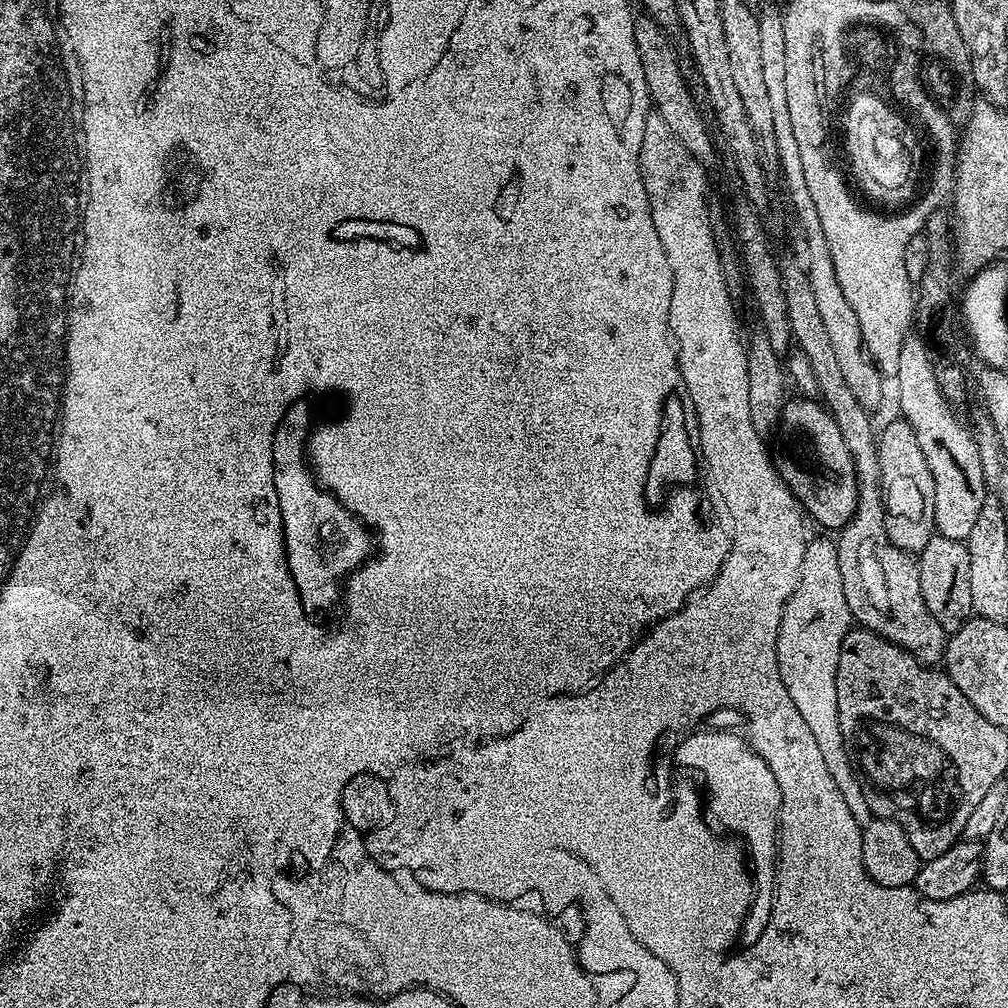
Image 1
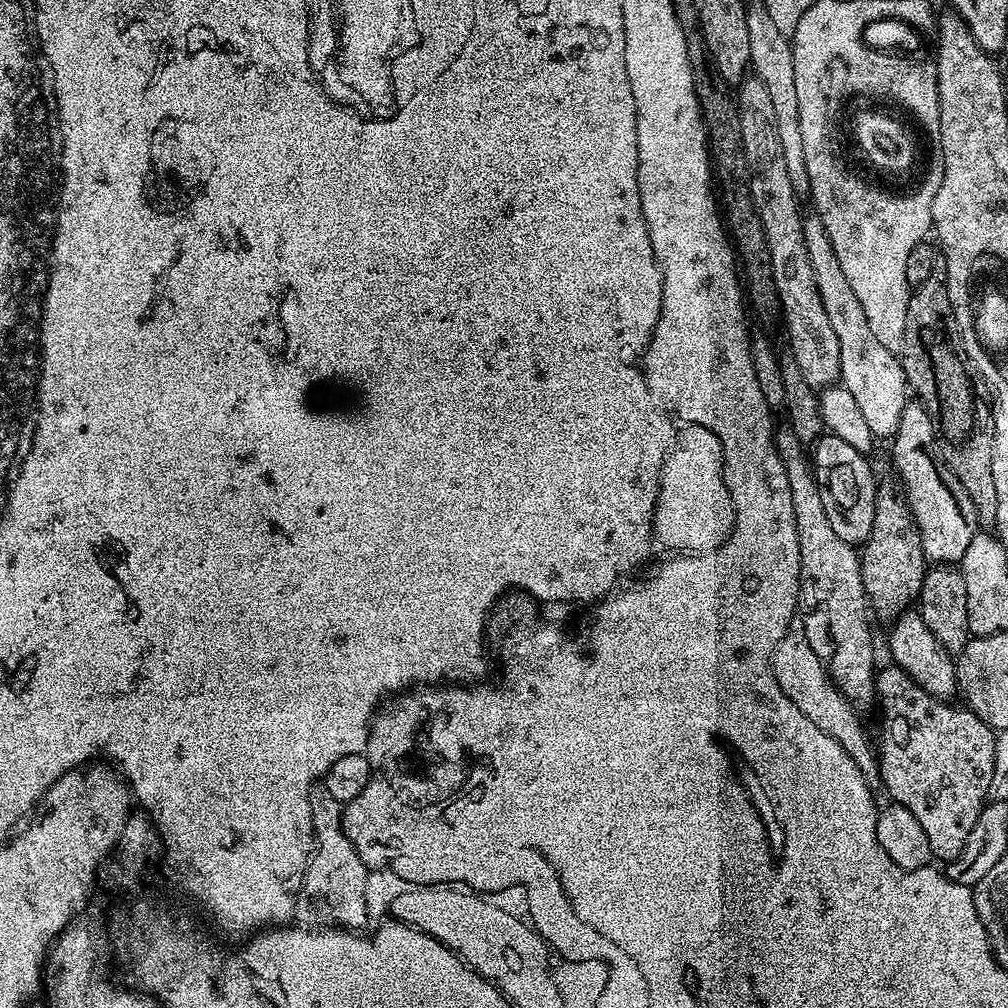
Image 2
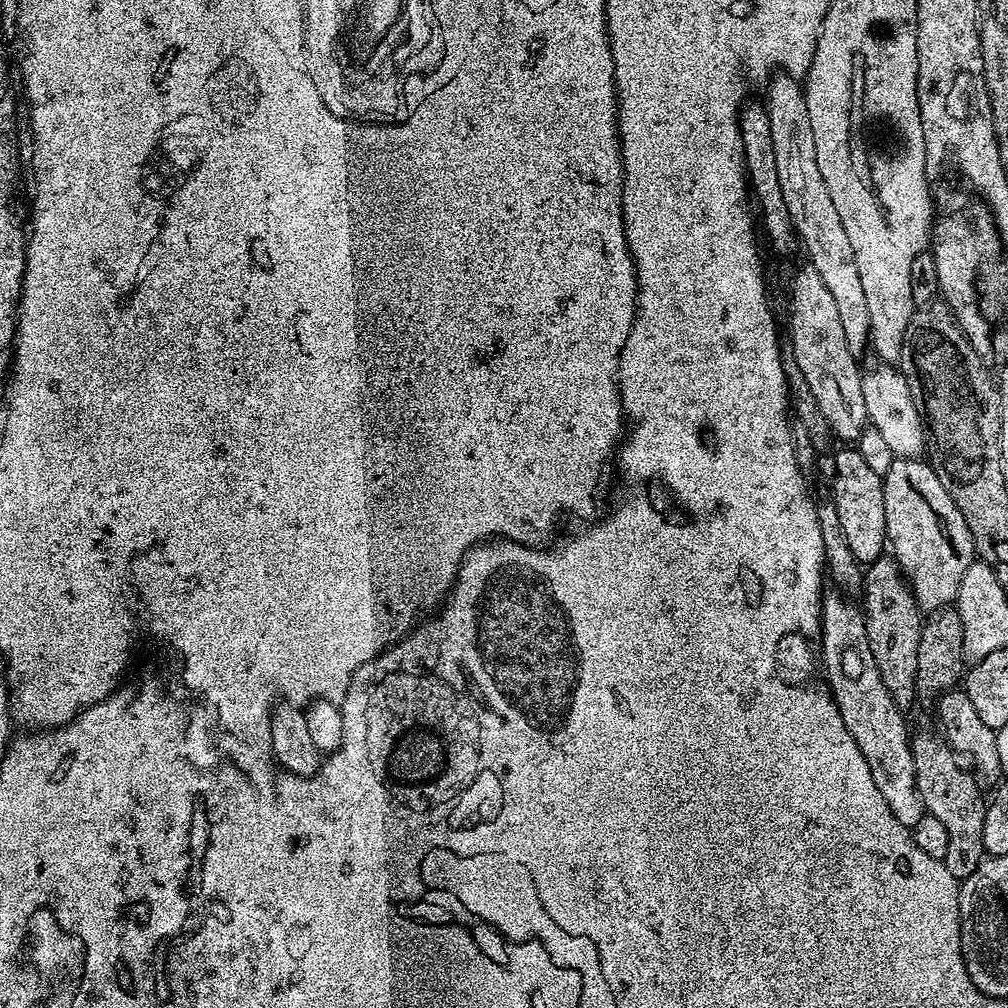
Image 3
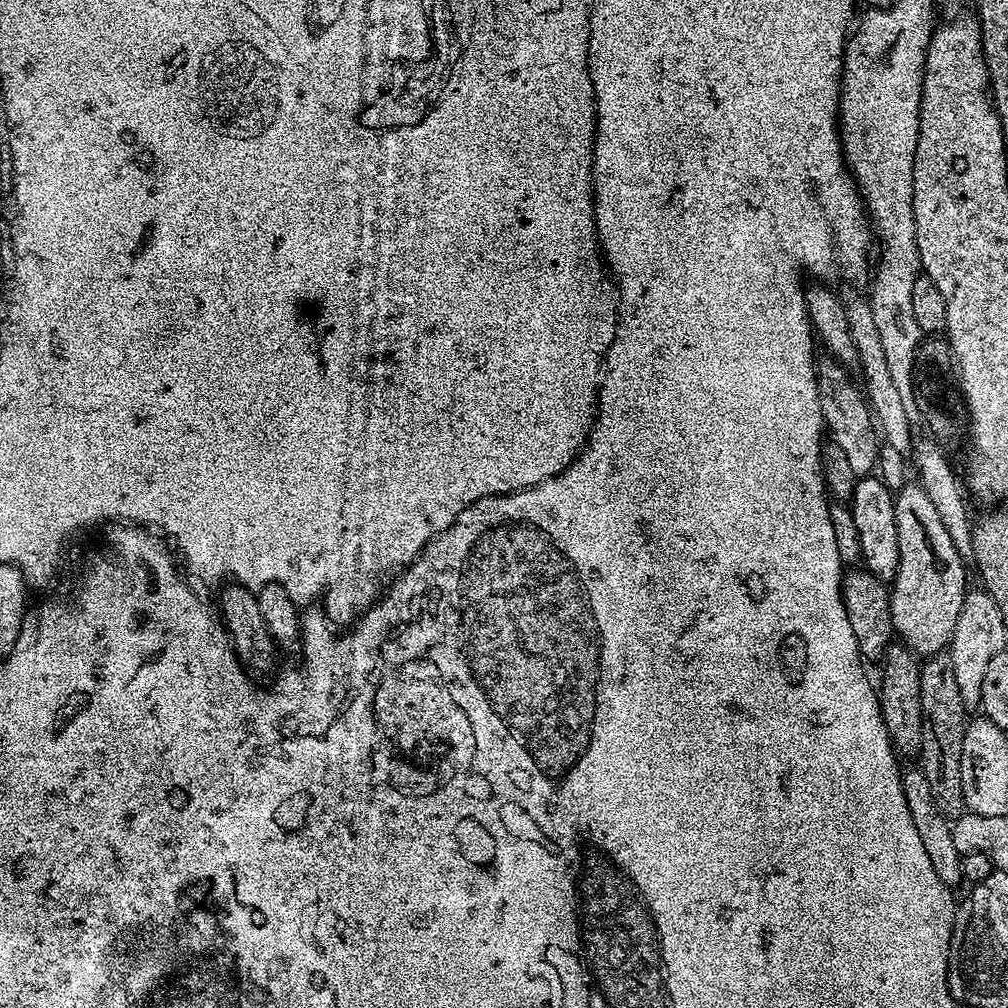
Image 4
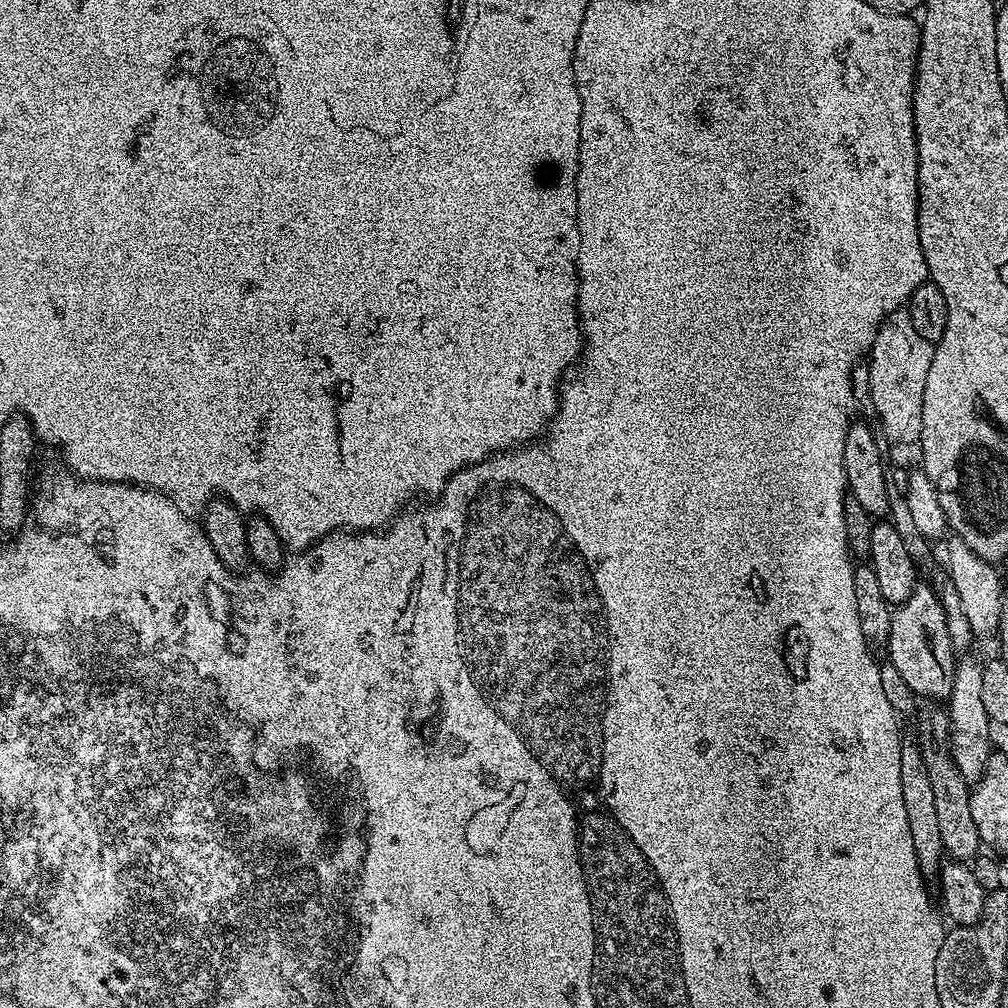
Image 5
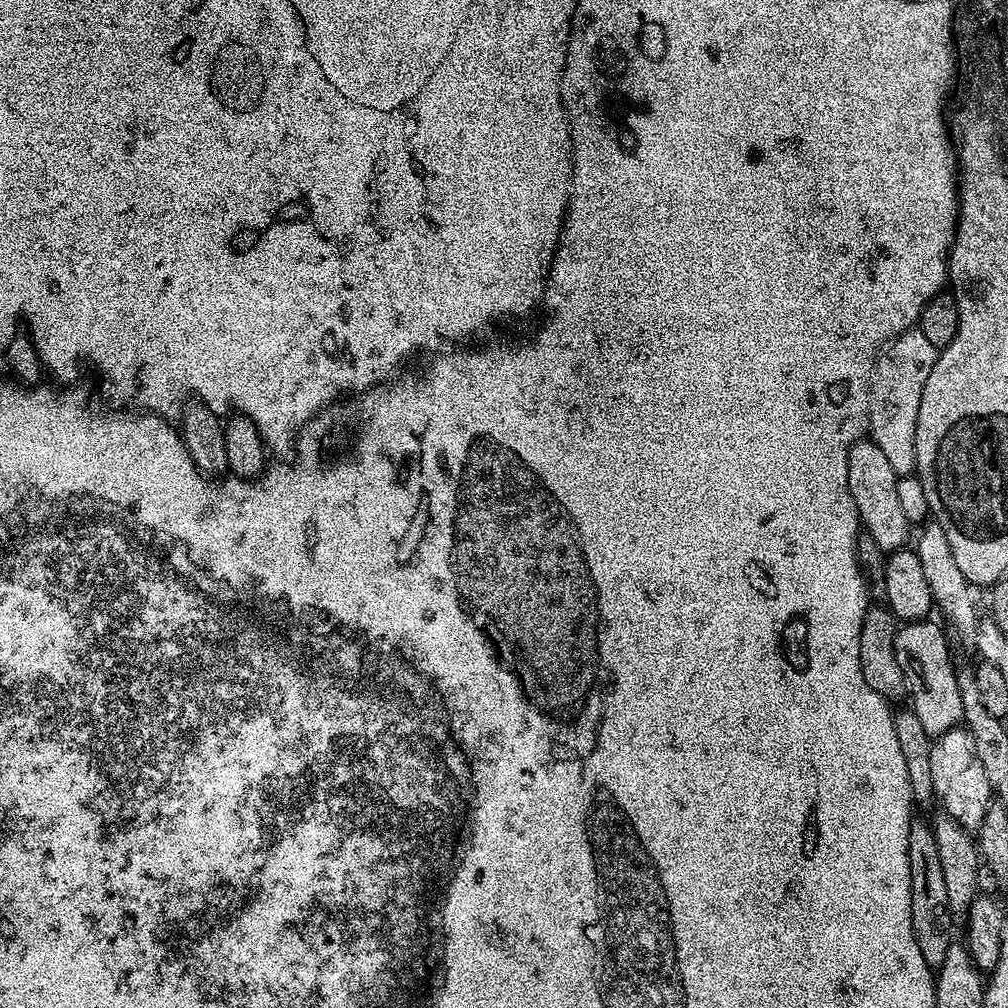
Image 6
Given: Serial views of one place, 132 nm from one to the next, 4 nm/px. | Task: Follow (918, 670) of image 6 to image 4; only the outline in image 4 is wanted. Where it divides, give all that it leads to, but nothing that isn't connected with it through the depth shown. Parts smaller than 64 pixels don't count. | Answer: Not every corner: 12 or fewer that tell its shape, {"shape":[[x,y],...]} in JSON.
{"shape":[[930,494],[894,499],[894,633],[917,657],[943,653],[969,587]]}

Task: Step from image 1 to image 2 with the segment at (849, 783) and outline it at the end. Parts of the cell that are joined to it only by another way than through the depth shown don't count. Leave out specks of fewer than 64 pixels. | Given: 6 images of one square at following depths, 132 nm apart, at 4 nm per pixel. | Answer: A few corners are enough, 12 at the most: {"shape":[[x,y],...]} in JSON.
{"shape":[[785,635],[771,676],[782,694],[856,756],[853,705],[822,656]]}

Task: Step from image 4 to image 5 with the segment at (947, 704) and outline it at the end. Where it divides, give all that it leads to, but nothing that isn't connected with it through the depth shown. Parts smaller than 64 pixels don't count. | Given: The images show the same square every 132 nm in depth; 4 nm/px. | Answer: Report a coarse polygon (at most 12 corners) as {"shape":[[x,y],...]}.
{"shape":[[940,702],[919,705],[918,743],[951,859],[981,855],[969,781],[954,766]]}

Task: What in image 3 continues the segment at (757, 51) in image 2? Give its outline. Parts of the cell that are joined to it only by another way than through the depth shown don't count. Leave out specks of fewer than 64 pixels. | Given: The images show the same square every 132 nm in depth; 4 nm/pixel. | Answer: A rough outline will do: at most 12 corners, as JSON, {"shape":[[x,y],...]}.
{"shape":[[773,75],[778,186],[807,263],[863,357],[870,309],[834,210],[801,81]]}

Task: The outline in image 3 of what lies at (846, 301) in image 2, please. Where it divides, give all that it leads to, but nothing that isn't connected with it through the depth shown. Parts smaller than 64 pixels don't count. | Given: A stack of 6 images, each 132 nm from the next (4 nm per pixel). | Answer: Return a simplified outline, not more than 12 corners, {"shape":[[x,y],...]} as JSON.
{"shape":[[899,367],[863,373],[868,423],[893,457],[926,448],[920,405]]}

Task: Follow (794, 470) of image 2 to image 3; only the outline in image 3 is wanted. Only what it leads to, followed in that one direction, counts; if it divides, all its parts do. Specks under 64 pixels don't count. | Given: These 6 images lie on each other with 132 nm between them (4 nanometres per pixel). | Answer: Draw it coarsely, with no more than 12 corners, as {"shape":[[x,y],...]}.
{"shape":[[823,597],[827,691],[904,828],[926,813],[863,611]]}

